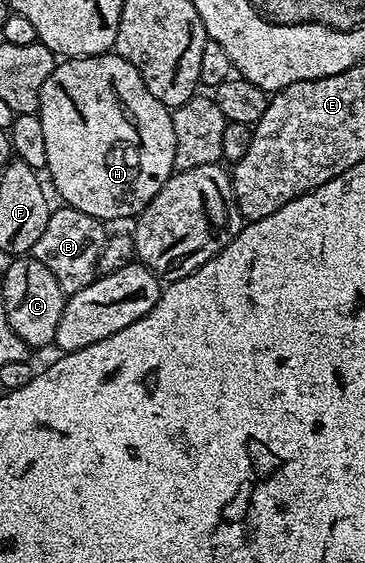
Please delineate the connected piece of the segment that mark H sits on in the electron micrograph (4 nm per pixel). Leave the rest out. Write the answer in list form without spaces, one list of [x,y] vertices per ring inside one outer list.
[[[86,55],[84,59],[56,62],[53,73],[41,85],[37,114],[45,133],[46,174],[51,174],[51,183],[63,198],[60,200],[81,213],[89,213],[89,217],[134,220],[175,171],[177,137],[173,137],[171,111],[149,93],[141,73],[119,55]]]

